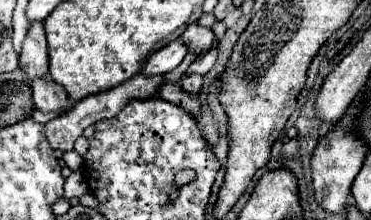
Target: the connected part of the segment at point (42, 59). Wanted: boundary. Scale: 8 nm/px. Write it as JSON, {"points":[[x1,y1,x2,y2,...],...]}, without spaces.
{"points":[[42,23,28,27,20,53,20,69,30,81,48,75,48,45]]}

